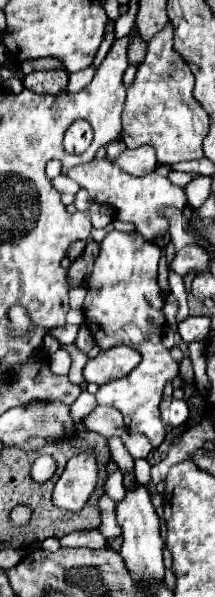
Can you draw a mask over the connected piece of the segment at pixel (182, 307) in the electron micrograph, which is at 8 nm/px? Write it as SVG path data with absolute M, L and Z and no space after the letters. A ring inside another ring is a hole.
M169 270L168 280L171 293L176 298L179 304L177 321L180 322L182 320L185 320L189 316L188 297L185 290L183 277L173 272L172 270Z

